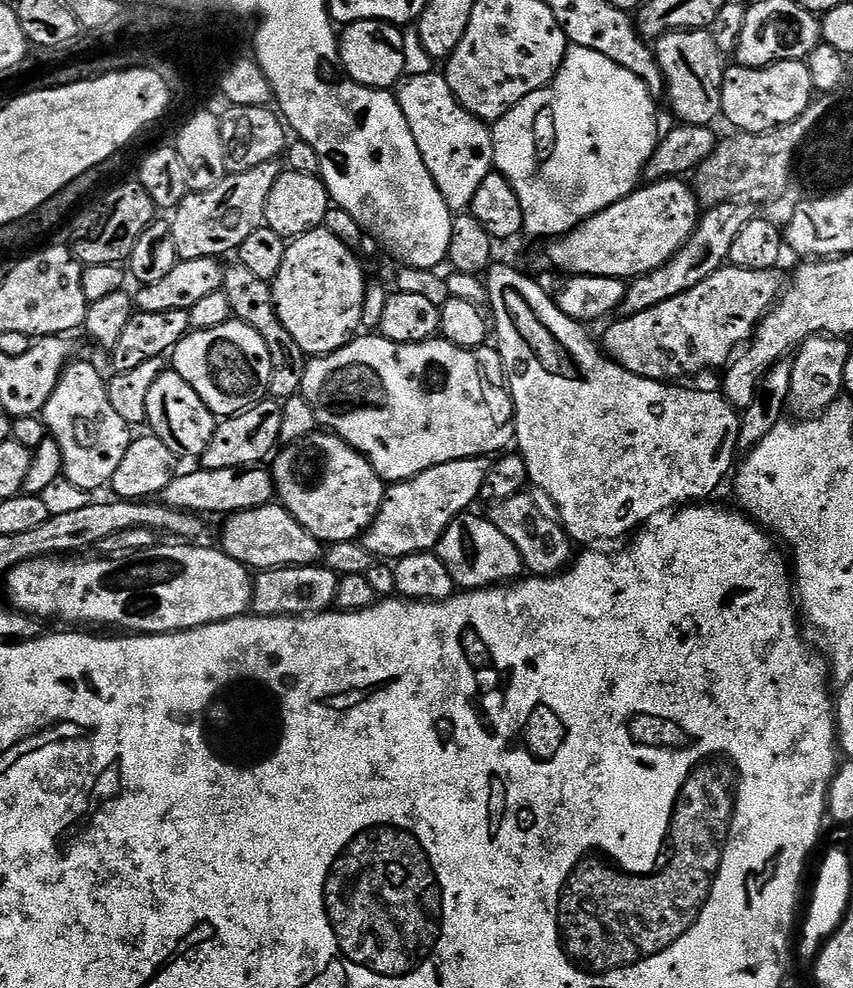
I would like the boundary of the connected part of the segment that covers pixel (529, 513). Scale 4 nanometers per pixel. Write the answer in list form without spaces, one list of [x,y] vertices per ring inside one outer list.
[[[517,494],[508,496],[505,500],[497,500],[491,505],[492,509],[487,509],[486,515],[494,526],[498,526],[498,530],[502,530],[502,534],[506,534],[506,538],[510,538],[510,542],[514,542],[525,569],[531,575],[555,576],[557,572],[569,567],[574,556],[574,551],[572,552],[574,544],[568,533],[564,531],[564,525],[560,523],[559,519],[553,518],[551,515],[548,517],[536,505],[535,498],[537,499],[537,497],[528,495]]]

